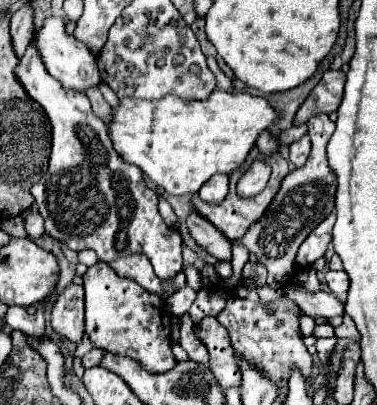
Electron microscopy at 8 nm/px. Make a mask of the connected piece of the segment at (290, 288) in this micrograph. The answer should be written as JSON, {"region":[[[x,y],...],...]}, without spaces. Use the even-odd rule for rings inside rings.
{"region":[[[293,282],[285,284],[283,294],[289,294],[297,306],[301,306],[303,314],[311,316],[311,318],[335,318],[335,316],[343,316],[345,312],[345,304],[337,298],[333,298],[331,292],[307,292],[303,286],[297,286]]]}

